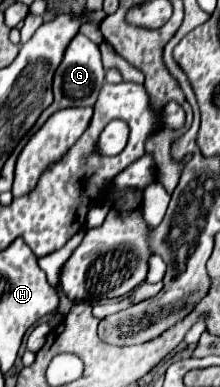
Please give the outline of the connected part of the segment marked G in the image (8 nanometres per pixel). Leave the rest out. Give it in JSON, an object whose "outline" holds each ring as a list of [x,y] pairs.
{"outline":[[[77,34],[69,42],[61,64],[55,70],[55,76],[53,76],[53,104],[47,110],[43,110],[45,114],[41,114],[41,122],[45,122],[53,114],[53,110],[61,110],[63,106],[93,106],[95,98],[99,94],[99,86],[103,86],[103,82],[105,82],[103,78],[105,78],[105,68],[103,68],[103,62],[101,62],[99,46],[93,44],[87,36]]]}

